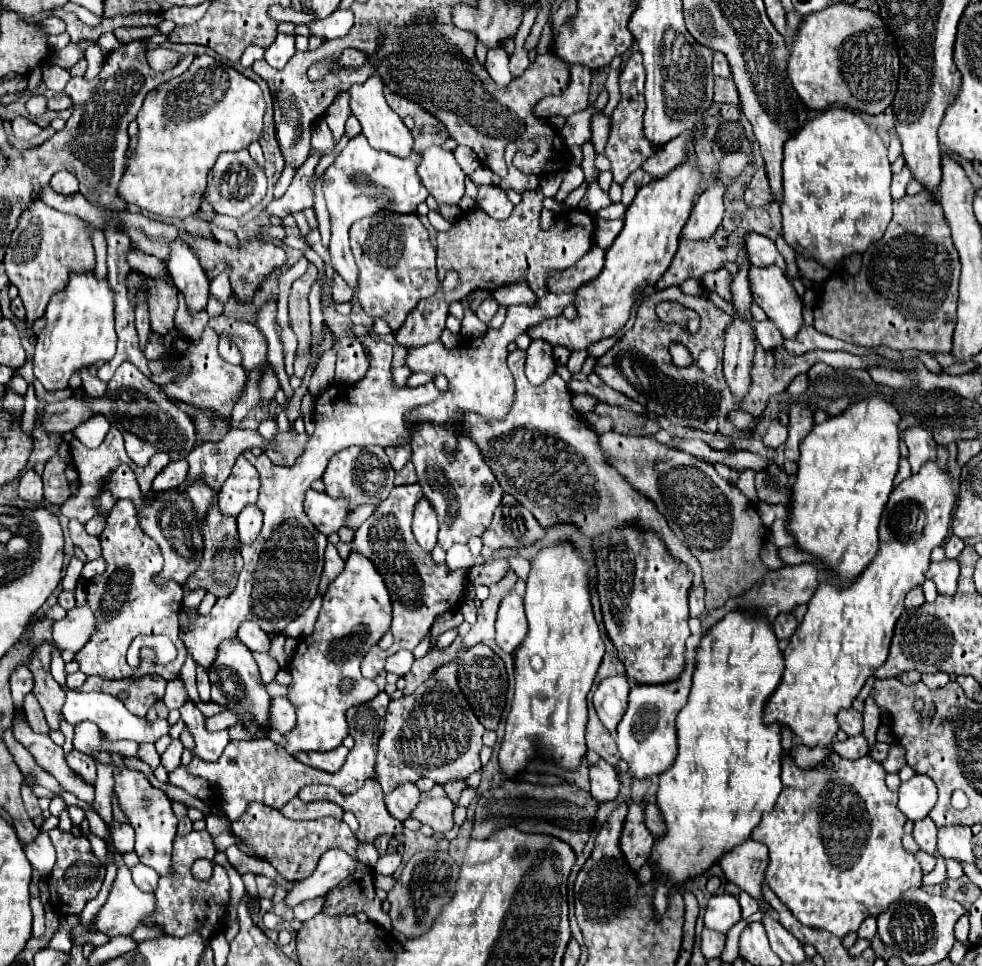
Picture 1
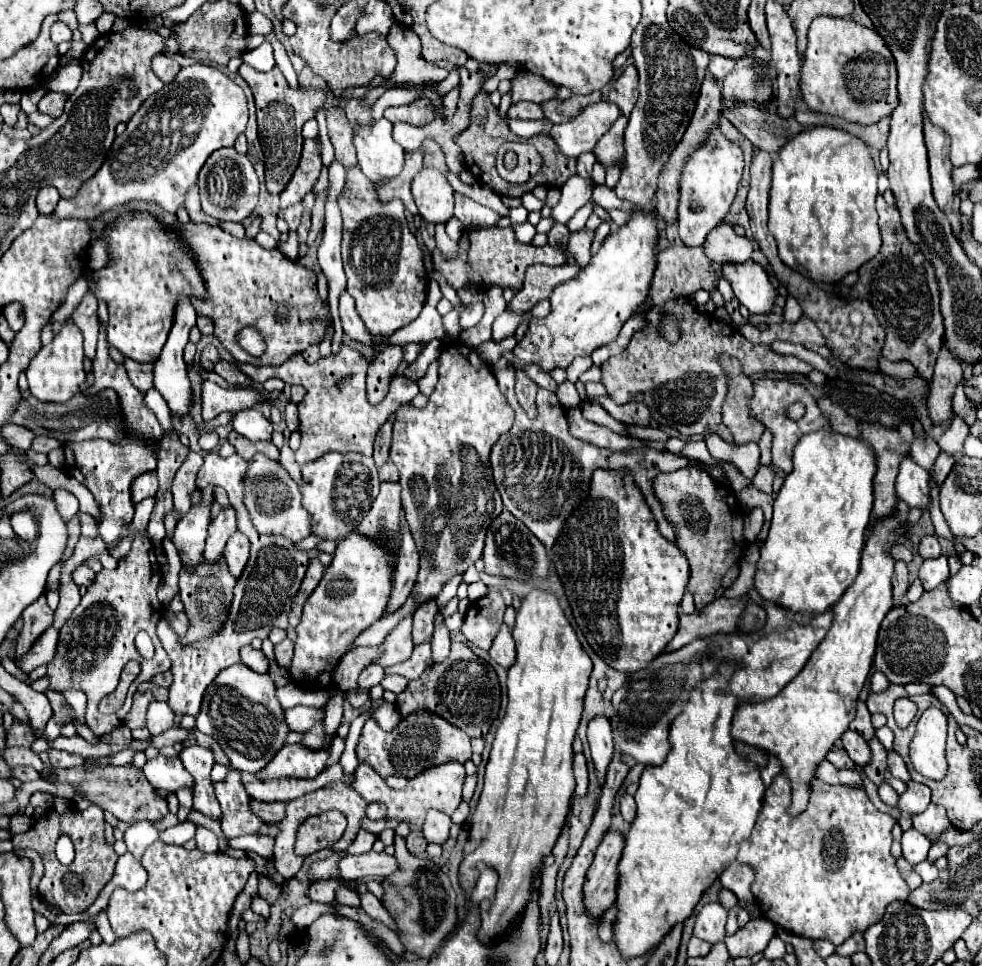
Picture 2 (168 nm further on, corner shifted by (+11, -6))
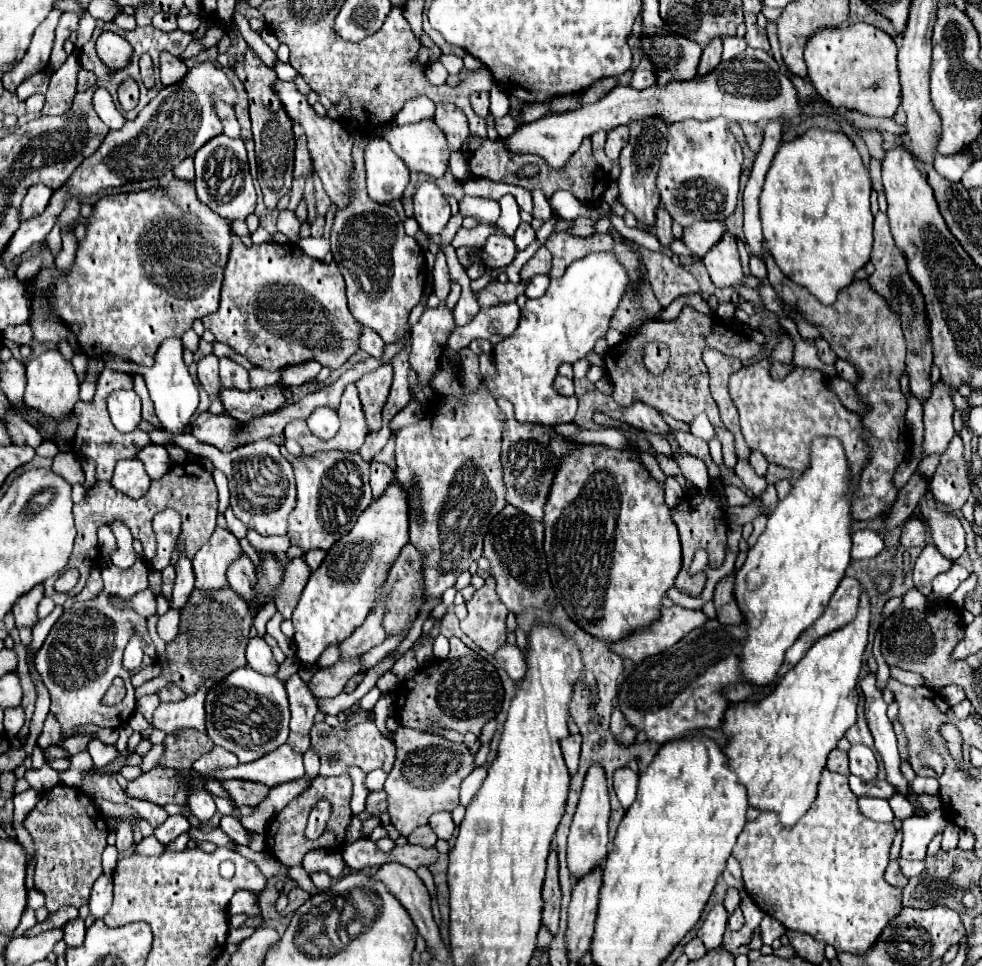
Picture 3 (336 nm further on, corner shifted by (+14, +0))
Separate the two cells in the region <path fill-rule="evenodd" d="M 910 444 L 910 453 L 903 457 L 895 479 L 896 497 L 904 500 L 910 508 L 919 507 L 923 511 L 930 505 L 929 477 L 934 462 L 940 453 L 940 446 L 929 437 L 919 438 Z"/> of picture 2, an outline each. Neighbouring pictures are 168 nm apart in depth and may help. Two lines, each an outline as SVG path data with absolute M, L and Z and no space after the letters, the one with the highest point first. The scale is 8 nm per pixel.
M915 436L915 440L910 444L910 455L914 458L916 463L920 463L922 468L932 473L934 462L940 453L940 446L937 442L929 437L919 438Z
M910 453L903 457L899 465L898 475L895 479L896 497L904 500L910 508L919 507L923 511L928 510L930 505L928 470L916 463Z

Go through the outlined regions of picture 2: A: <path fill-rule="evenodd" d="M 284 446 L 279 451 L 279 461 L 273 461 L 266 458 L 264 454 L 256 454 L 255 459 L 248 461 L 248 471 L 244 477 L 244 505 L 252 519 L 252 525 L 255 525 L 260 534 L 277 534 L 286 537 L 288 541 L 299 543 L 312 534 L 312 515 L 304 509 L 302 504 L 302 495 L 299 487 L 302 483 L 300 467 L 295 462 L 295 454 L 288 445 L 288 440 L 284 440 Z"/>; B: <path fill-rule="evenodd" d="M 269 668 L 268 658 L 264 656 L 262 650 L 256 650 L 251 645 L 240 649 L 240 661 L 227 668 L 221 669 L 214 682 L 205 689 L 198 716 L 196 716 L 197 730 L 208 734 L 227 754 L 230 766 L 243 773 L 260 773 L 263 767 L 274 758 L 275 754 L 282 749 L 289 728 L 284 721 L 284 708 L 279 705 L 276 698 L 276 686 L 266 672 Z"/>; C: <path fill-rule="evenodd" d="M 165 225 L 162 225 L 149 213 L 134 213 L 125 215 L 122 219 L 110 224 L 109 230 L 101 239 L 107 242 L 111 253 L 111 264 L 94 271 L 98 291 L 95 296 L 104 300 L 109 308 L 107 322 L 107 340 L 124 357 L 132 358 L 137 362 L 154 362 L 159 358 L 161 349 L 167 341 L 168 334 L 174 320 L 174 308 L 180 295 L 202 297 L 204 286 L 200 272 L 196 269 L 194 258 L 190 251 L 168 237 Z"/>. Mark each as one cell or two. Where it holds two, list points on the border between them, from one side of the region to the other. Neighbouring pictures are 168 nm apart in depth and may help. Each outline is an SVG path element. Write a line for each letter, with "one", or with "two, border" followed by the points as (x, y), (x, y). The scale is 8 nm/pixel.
A: two, border (279, 461), (280, 465), (298, 485)
B: two, border (239, 661), (255, 671), (265, 673)
C: one

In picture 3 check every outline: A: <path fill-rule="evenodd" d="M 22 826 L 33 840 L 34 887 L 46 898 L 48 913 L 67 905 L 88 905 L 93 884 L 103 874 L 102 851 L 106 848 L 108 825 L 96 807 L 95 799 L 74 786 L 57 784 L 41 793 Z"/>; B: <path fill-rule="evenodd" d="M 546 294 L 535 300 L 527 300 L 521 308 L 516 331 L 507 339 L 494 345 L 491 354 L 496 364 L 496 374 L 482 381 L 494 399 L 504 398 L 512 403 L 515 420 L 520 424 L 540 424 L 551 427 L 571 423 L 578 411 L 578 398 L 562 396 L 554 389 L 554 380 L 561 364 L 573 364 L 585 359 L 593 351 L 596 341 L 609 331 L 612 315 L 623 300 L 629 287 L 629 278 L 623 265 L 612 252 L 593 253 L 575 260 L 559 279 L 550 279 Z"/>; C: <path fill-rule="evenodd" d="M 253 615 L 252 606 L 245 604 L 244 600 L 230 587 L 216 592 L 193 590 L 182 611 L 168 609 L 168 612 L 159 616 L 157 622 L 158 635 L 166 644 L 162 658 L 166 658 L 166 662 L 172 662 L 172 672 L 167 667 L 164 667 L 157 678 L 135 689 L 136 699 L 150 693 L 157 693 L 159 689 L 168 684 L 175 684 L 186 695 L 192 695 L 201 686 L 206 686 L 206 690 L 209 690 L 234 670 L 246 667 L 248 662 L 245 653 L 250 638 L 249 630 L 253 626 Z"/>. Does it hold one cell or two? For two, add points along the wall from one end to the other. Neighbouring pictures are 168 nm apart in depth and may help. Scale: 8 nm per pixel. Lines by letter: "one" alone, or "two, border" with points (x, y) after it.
A: one
B: one
C: two, border (179, 612), (177, 634), (171, 642), (166, 644)

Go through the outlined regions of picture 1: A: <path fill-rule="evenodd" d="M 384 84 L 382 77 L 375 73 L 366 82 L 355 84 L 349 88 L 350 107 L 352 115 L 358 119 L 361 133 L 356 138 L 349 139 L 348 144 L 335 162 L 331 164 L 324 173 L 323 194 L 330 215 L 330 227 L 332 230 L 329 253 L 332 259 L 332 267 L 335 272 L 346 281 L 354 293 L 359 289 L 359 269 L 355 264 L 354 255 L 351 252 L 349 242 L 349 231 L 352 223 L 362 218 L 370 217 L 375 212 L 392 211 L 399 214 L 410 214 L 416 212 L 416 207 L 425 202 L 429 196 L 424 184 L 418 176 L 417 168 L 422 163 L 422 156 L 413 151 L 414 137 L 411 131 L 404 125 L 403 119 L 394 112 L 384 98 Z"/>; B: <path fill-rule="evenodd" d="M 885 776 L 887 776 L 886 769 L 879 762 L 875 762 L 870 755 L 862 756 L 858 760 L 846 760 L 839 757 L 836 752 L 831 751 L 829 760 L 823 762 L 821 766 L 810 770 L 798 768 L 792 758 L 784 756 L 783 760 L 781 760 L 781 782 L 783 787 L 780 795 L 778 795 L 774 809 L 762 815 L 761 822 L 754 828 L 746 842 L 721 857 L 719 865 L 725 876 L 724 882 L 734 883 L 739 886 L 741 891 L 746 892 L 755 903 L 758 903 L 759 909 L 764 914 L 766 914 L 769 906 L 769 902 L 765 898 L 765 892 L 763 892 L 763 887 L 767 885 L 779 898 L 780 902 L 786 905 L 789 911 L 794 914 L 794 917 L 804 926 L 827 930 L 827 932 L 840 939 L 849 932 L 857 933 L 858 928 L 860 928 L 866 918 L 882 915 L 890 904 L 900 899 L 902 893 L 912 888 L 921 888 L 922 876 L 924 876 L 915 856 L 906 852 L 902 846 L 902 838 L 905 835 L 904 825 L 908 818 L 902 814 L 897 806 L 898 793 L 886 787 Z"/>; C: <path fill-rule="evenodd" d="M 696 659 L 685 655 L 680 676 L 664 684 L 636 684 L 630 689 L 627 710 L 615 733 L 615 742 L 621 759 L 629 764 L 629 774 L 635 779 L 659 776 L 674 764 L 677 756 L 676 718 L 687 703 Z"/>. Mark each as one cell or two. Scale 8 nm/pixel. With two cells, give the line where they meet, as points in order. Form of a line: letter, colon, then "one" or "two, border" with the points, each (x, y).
A: two, border (360, 133), (371, 147), (387, 151), (390, 154), (406, 157), (413, 151)
B: two, border (750, 839), (757, 840), (767, 847), (768, 866), (765, 870), (765, 884)
C: one

